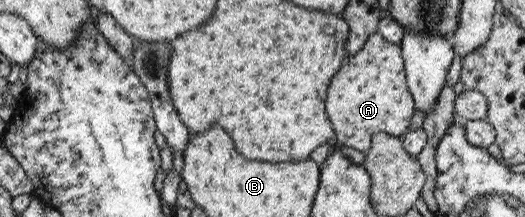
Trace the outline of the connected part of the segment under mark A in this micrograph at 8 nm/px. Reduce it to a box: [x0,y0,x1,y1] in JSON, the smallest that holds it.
[325,31,413,152]

